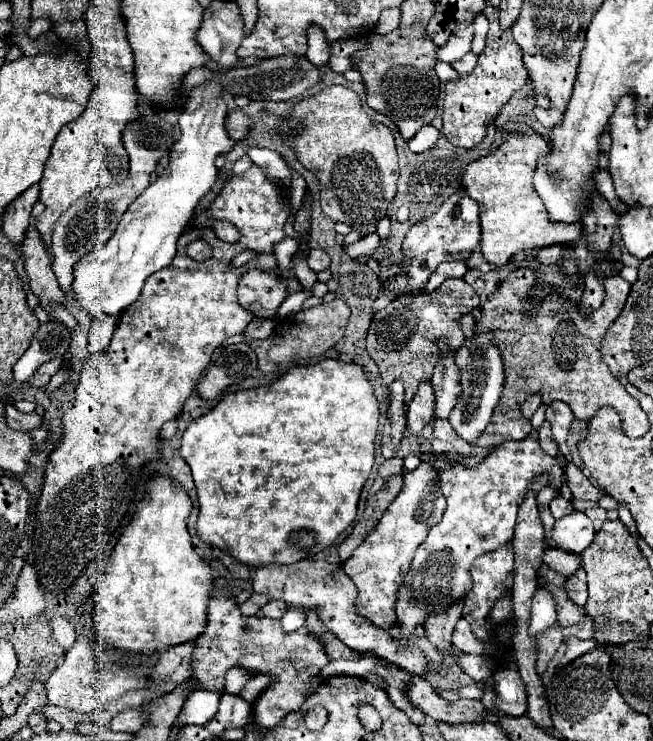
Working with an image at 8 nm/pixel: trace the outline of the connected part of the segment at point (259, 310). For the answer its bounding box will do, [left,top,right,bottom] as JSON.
[237,268,287,318]

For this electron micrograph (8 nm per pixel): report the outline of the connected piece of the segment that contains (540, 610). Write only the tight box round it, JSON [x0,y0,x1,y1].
[529,588,555,638]

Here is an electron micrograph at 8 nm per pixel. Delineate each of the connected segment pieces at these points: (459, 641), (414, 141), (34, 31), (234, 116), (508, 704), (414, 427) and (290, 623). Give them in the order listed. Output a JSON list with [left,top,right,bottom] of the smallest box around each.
[[451,618,487,654],[409,126,439,154],[31,16,51,36],[227,110,253,140],[495,670,527,716],[407,382,435,436],[281,608,307,632]]

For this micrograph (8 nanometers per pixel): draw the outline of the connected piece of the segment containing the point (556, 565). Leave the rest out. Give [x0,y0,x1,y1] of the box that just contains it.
[543,548,581,576]

